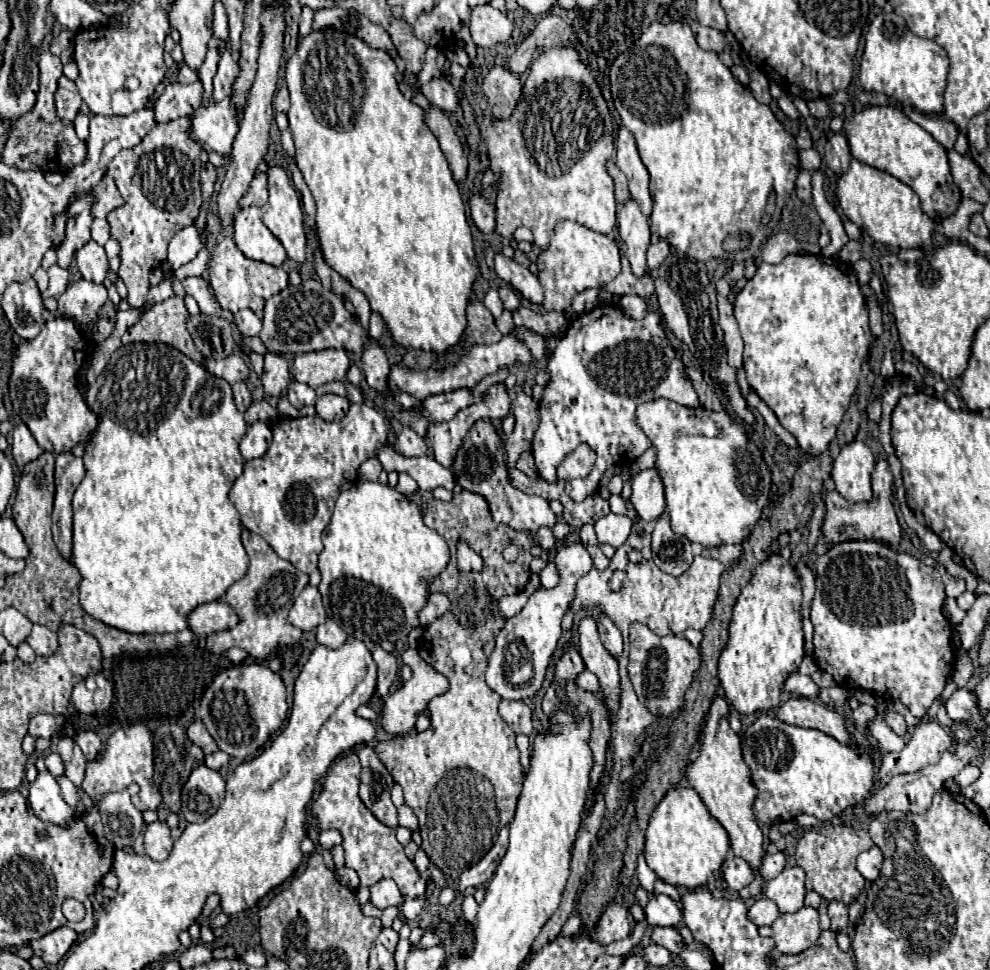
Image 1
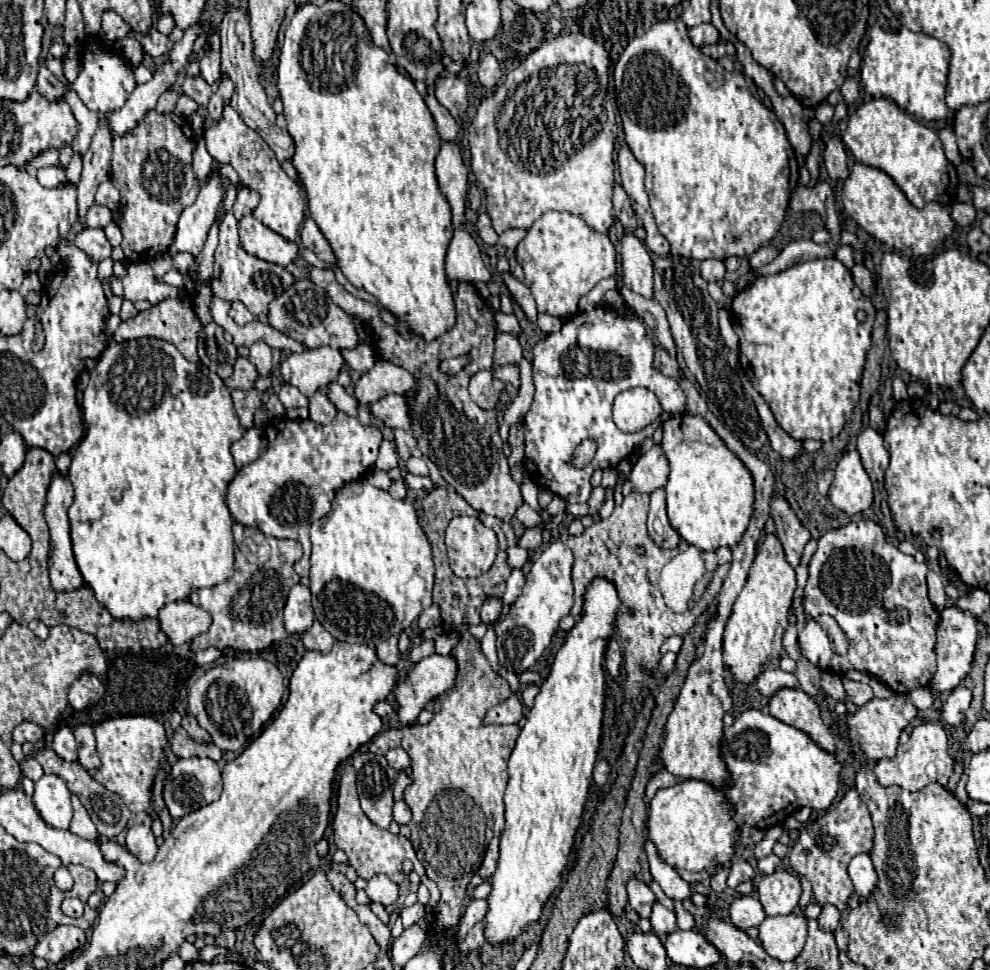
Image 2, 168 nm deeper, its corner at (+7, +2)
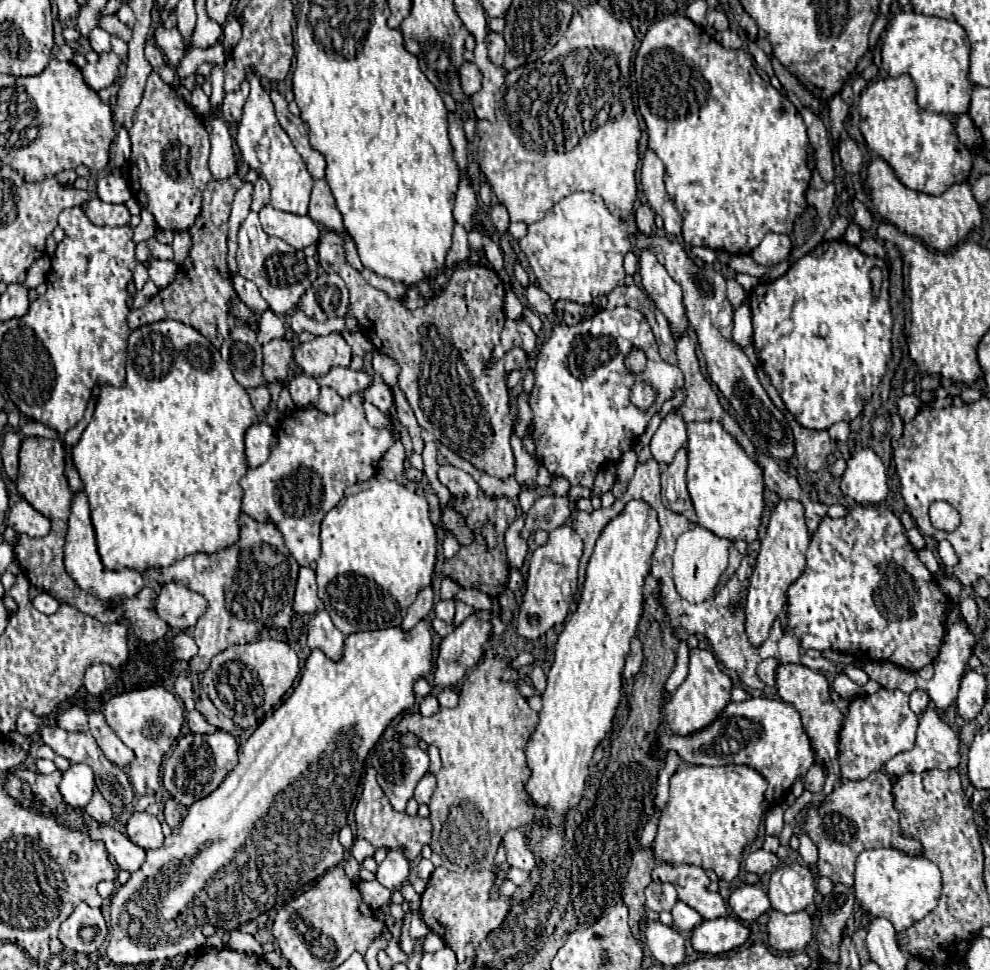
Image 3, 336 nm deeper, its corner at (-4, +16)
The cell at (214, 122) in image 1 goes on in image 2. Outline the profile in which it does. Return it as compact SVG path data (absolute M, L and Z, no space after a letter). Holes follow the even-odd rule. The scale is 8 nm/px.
M225 106L223 118L215 126L205 130L205 142L207 142L209 154L217 162L231 164L237 170L243 186L259 192L261 200L253 212L255 218L259 222L263 222L267 228L281 234L283 238L299 240L299 228L305 220L305 200L301 196L299 186L285 174L285 170L277 162L273 150L259 136L259 132L249 128L231 106Z

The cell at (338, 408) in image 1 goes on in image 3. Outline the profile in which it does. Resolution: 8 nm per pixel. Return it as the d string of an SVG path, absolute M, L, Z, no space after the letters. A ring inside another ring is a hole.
M320 388L320 400L318 400L316 408L322 410L324 414L334 414L336 410L342 408L342 398L332 388Z

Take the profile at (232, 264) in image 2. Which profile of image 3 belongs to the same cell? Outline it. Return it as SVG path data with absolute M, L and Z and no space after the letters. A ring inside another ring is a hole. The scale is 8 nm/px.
M250 212L238 230L236 258L238 258L238 274L252 280L260 288L260 294L264 296L274 314L290 314L296 308L302 292L318 277L318 261L314 257L306 259L302 250L288 246L280 238L268 236L262 230L256 212Z

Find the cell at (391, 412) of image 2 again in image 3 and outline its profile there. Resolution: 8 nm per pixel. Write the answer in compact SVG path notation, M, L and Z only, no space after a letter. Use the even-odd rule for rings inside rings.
M380 376L374 378L374 382L366 388L366 392L362 396L364 396L364 400L372 402L382 412L394 410L394 392L392 392L392 388L388 388L388 384L384 384L380 380Z

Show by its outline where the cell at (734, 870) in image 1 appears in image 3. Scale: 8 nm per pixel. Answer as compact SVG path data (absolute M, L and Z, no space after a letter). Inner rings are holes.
M756 850L756 852L750 852L744 860L744 870L746 872L754 872L758 876L766 874L766 872L772 872L772 868L776 868L780 864L778 856L776 854L770 854L766 850Z

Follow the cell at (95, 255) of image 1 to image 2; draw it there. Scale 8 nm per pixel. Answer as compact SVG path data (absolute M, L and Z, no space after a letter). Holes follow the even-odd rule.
M83 228L75 236L75 244L91 258L97 258L97 262L110 257L112 253L112 246L101 228Z

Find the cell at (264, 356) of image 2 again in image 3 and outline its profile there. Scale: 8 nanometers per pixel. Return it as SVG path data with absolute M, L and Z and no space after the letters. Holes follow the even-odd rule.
M266 310L260 314L260 322L258 322L258 340L260 344L268 344L268 340L276 340L276 338L284 338L284 322L272 312Z

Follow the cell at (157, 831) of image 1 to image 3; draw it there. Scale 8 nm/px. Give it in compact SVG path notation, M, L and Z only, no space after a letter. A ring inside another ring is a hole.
M148 812L132 814L126 822L126 834L134 844L138 844L144 850L160 848L164 842L164 834L158 818Z

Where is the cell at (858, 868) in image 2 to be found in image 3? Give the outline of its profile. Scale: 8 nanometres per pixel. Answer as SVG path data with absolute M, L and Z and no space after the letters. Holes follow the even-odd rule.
M874 848L864 850L856 860L854 890L864 912L888 918L894 930L900 932L936 908L942 892L942 878L938 866L926 858L910 858L894 848Z

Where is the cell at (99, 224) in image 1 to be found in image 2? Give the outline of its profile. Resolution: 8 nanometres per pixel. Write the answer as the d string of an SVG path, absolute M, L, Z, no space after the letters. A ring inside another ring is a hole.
M99 204L91 206L87 210L87 216L85 216L87 226L101 226L101 228L105 228L111 220L113 220L111 218L111 210L107 206L99 206Z

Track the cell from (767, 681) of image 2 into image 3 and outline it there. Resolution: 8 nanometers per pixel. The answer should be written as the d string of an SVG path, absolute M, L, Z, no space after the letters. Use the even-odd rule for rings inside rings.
M768 658L762 660L758 666L758 678L766 684L766 686L774 686L776 684L776 668L780 666L780 658Z

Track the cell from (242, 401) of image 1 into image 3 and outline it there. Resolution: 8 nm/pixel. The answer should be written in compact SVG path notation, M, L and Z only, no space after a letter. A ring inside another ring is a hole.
M260 386L260 388L248 388L248 396L250 402L258 414L258 420L266 420L266 412L268 412L268 404L270 404L270 394L268 394L268 386Z

